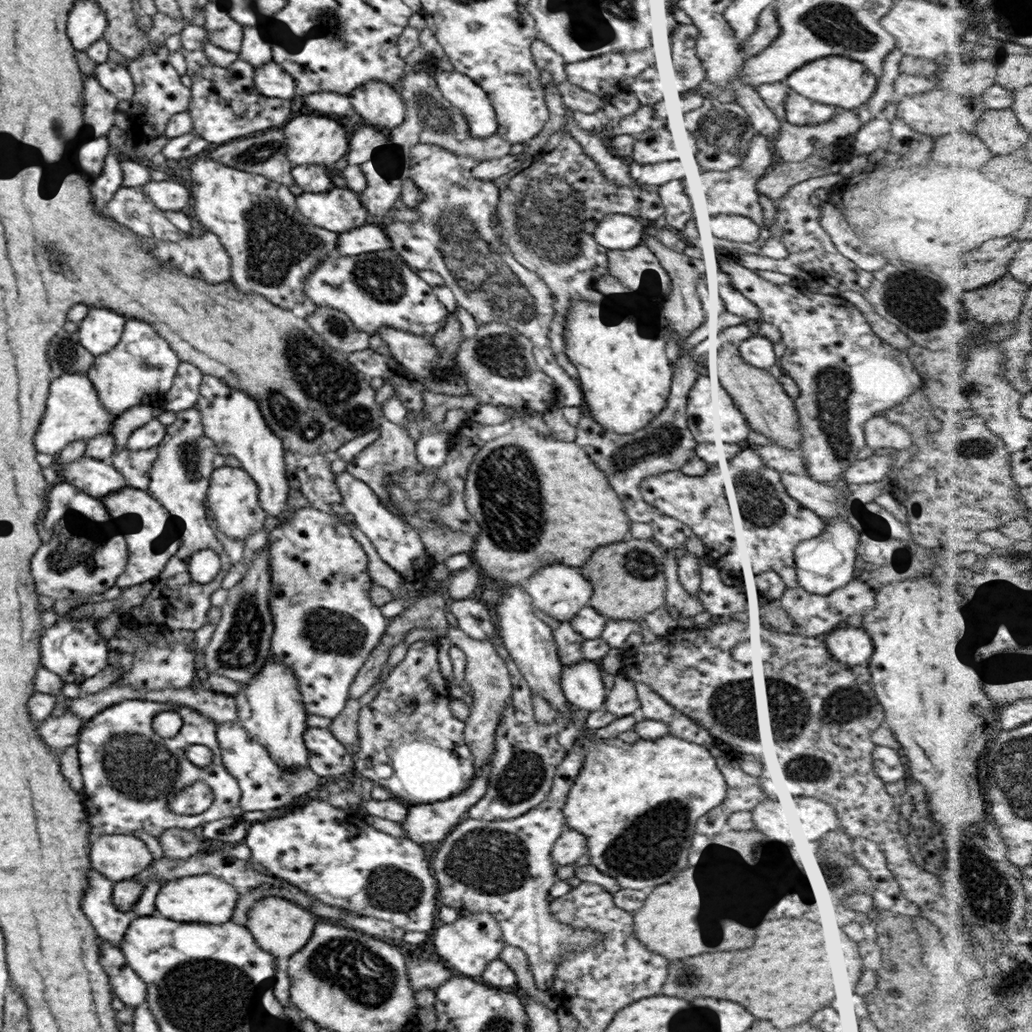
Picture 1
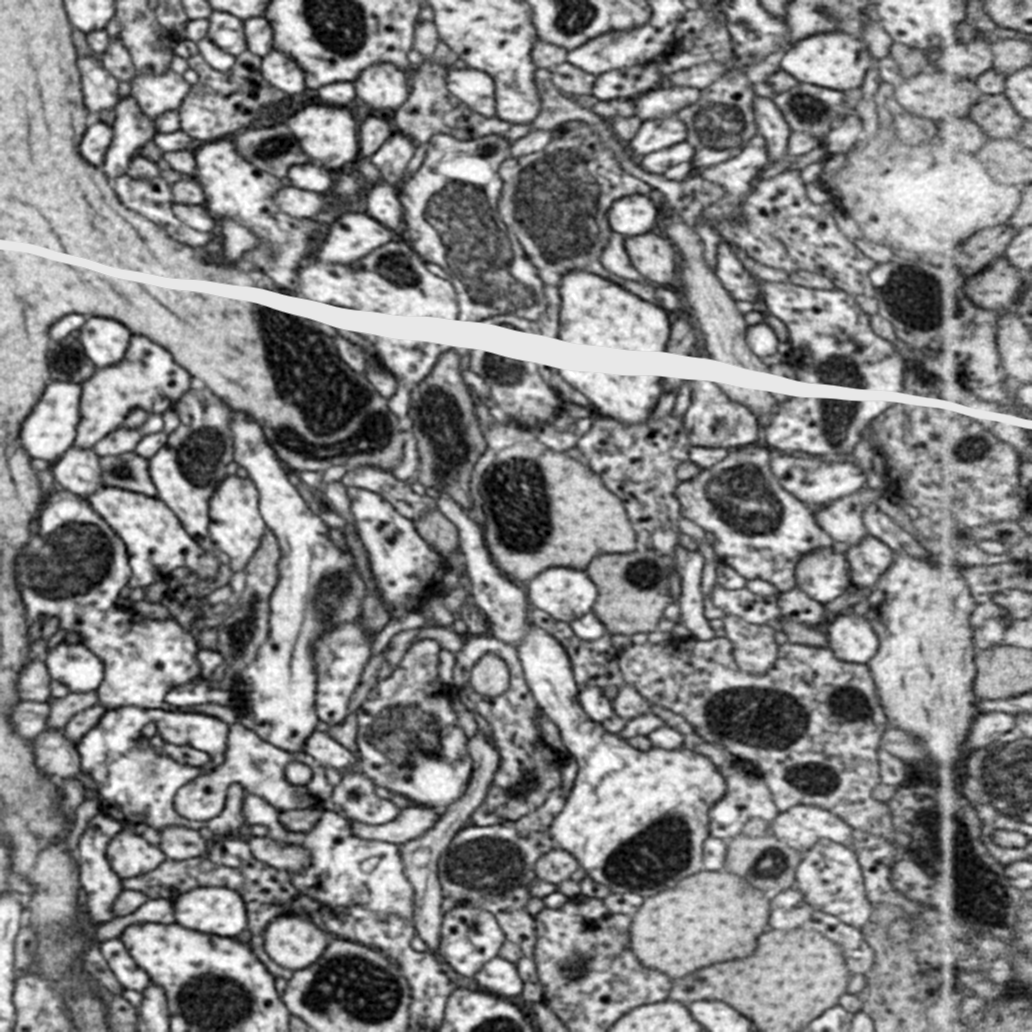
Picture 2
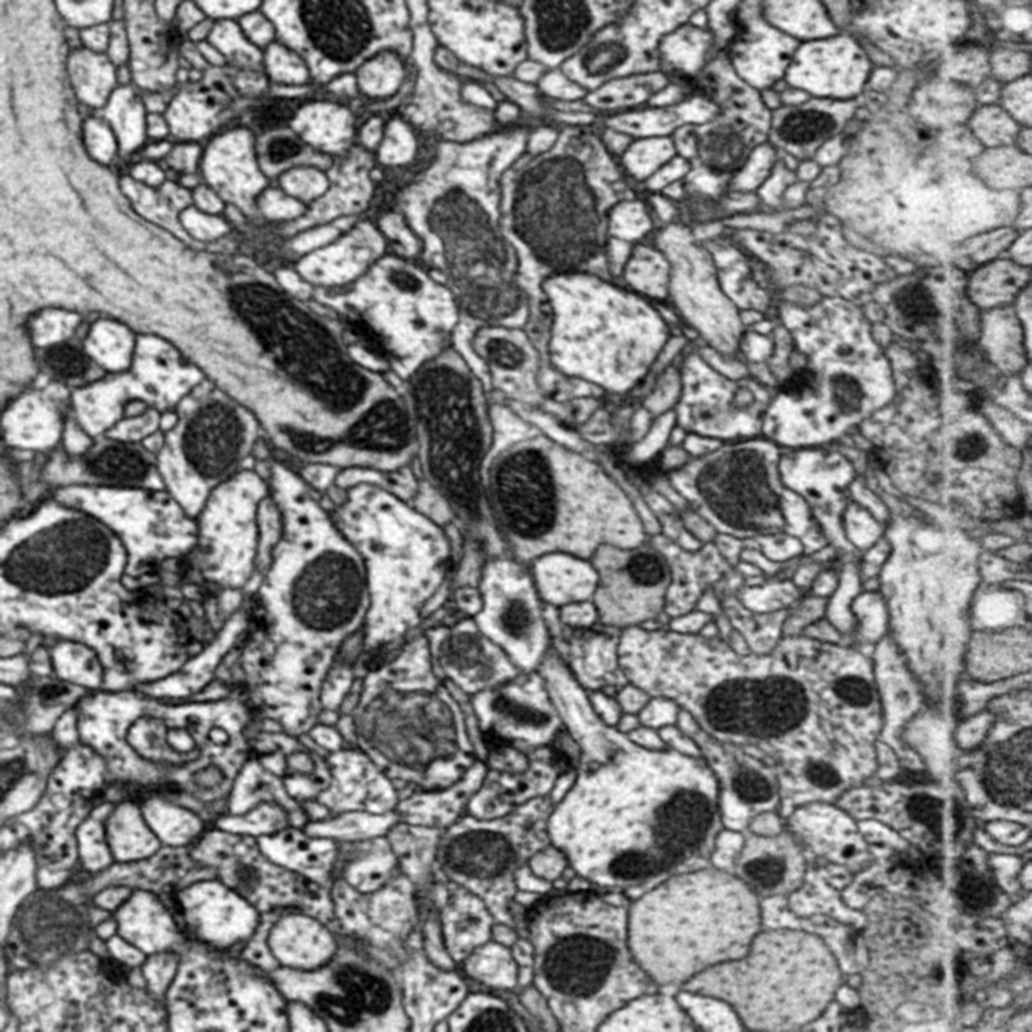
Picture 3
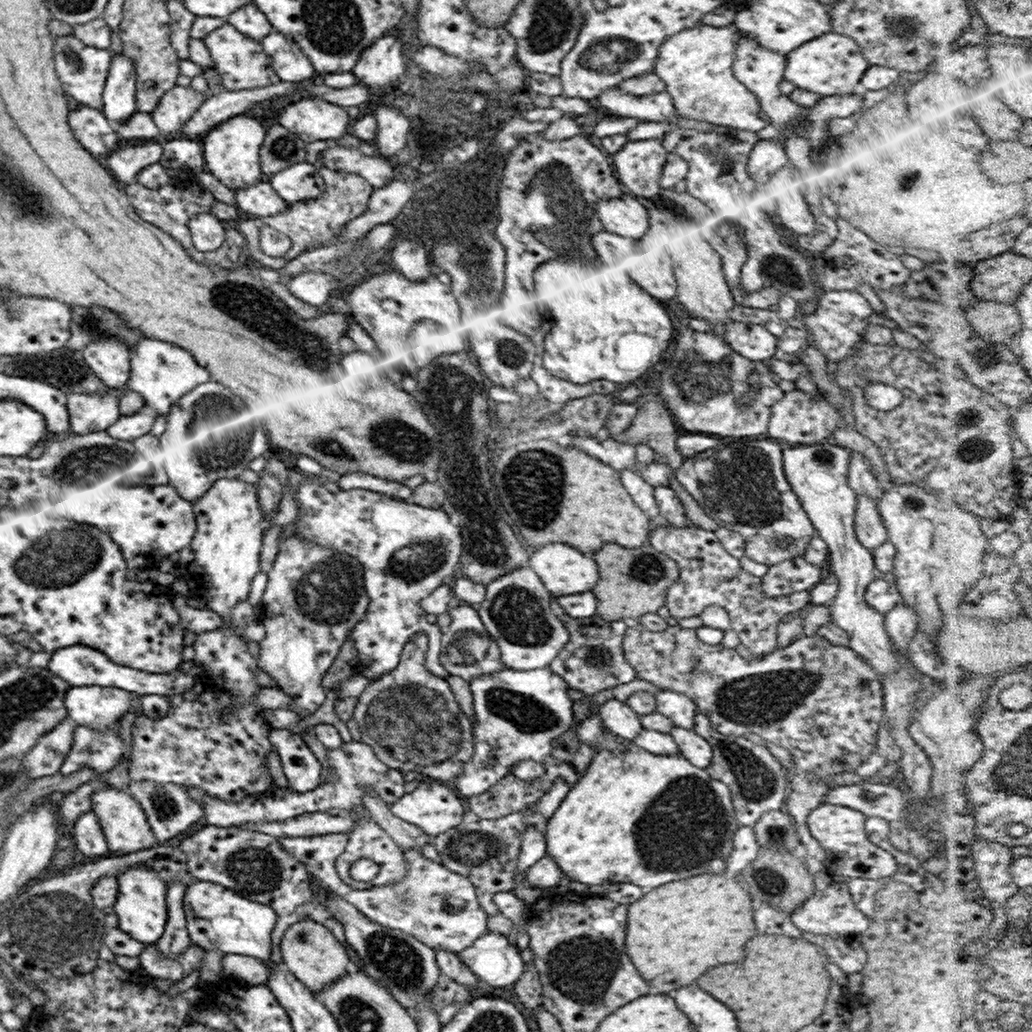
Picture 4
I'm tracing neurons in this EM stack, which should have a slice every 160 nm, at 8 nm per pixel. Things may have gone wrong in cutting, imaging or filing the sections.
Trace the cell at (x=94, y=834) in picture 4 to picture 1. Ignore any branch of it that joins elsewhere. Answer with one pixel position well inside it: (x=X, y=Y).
(x=110, y=923)

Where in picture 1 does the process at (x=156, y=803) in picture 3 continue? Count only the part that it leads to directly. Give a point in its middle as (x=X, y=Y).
(x=176, y=843)

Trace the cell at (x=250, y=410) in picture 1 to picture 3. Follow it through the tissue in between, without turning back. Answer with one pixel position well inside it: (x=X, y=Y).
(x=315, y=594)

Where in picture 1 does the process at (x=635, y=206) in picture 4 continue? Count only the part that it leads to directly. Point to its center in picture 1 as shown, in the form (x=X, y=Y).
(x=616, y=232)

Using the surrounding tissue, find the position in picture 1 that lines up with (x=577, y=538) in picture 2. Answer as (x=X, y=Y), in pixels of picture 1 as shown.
(x=574, y=530)

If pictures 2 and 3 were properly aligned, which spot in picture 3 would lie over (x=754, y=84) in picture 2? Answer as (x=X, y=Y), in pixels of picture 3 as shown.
(x=751, y=99)

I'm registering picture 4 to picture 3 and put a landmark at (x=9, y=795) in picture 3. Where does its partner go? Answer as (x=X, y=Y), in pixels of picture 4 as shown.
(x=13, y=793)

